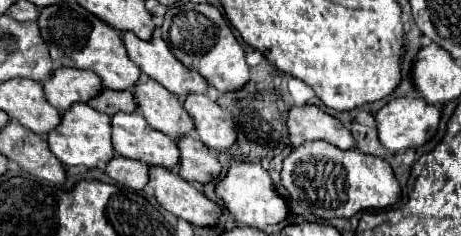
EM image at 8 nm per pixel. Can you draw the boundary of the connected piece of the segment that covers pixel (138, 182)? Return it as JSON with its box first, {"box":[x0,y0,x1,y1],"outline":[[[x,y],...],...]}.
{"box":[107,155,149,191],"outline":[[[115,155],[113,161],[107,163],[107,175],[117,181],[119,185],[143,191],[149,183],[149,167],[135,159],[125,159],[121,155]]]}

